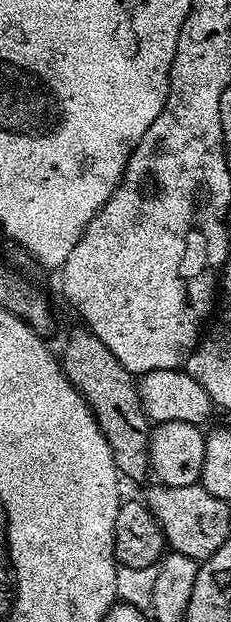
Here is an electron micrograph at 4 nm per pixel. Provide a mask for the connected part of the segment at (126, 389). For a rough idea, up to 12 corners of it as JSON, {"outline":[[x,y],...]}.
{"outline":[[87,328],[58,357],[112,449],[117,471],[149,477],[140,387]]}

